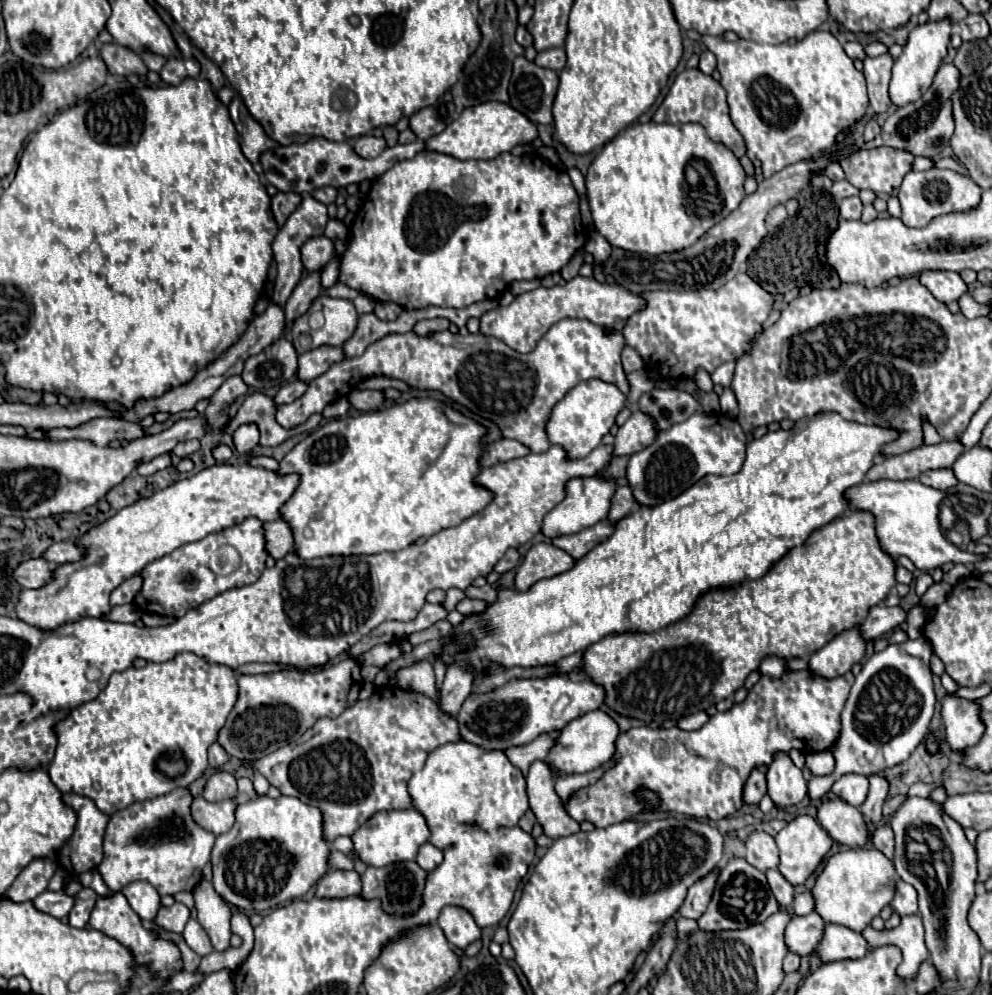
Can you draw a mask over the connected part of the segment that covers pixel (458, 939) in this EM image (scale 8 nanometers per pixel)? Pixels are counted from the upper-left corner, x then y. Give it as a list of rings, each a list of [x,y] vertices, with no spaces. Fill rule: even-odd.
[[[445,906],[439,912],[437,924],[441,926],[445,938],[457,948],[467,948],[471,942],[481,938],[481,928],[473,916],[461,906]]]

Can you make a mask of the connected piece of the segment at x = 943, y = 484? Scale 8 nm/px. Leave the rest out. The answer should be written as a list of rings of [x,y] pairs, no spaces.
[[[945,468],[945,470],[929,470],[925,474],[921,474],[919,478],[923,484],[929,484],[931,488],[937,488],[937,490],[949,490],[953,486],[959,484],[959,480],[955,478],[953,470],[951,468]]]

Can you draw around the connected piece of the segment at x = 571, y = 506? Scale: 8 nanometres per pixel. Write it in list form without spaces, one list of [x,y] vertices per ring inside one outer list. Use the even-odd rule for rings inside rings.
[[[595,476],[593,480],[571,480],[569,488],[567,488],[567,498],[561,504],[557,504],[551,512],[545,514],[541,532],[549,540],[553,540],[553,538],[559,538],[559,536],[577,534],[577,532],[601,522],[603,518],[607,518],[613,492],[615,492],[615,482],[605,480],[603,476]]]

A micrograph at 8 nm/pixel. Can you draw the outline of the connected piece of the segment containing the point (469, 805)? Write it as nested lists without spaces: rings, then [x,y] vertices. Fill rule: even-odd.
[[[465,740],[435,748],[429,754],[425,766],[409,780],[409,794],[413,796],[413,808],[417,808],[427,818],[427,824],[431,828],[429,842],[439,850],[445,850],[453,844],[453,830],[461,822],[477,822],[481,828],[491,832],[499,826],[517,826],[519,818],[529,810],[527,784],[521,770],[515,768],[501,750],[487,752],[481,746]]]

